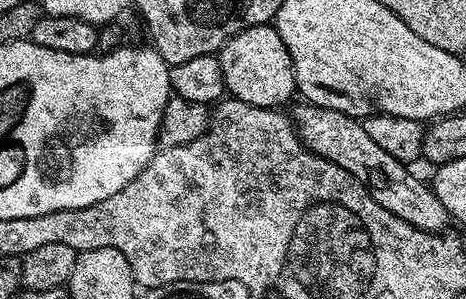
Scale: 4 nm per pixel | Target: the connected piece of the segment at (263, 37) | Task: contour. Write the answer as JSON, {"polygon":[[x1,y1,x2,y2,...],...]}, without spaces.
{"polygon":[[274,24,254,25,233,35,217,56,221,63,224,90,234,100,262,109,279,109,291,96,296,96,293,59,285,43,281,43,281,35,277,35]]}

